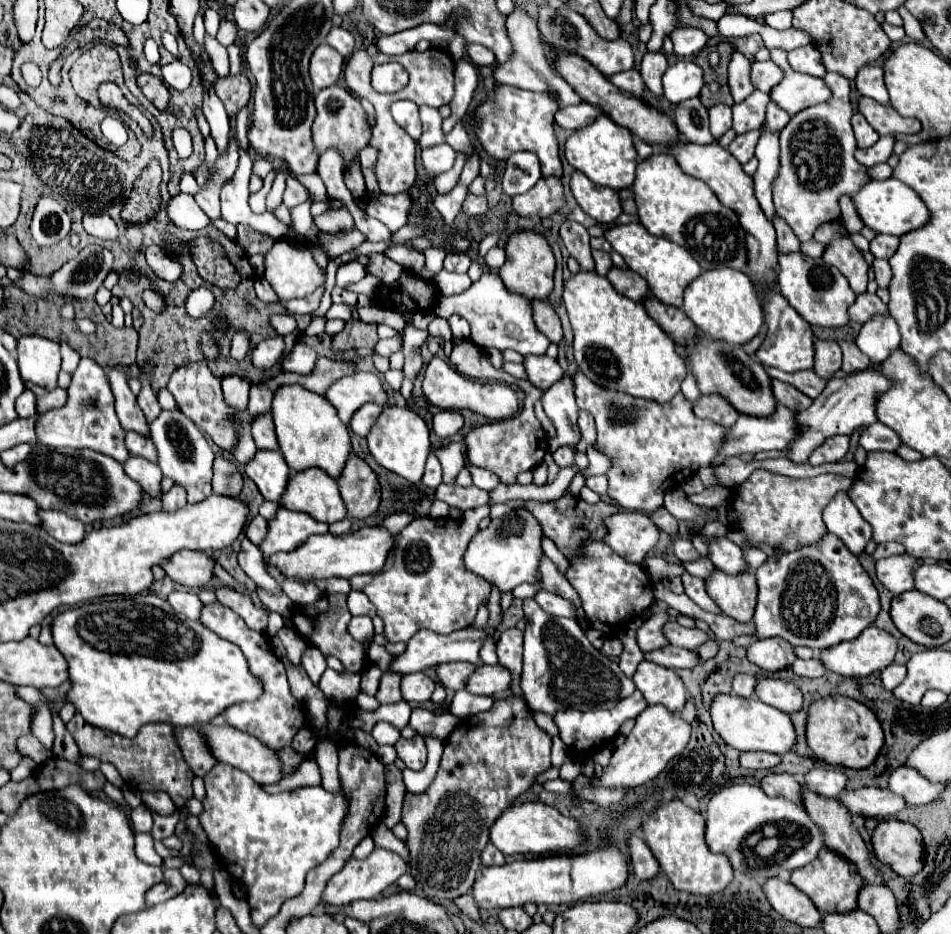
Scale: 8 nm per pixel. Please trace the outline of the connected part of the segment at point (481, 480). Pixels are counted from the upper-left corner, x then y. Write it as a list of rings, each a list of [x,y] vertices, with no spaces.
[[[472,467],[470,473],[472,473],[472,481],[474,481],[474,485],[480,487],[480,489],[484,489],[484,491],[492,491],[492,489],[496,489],[496,487],[500,485],[498,475],[492,473],[492,471],[488,471],[488,469]]]

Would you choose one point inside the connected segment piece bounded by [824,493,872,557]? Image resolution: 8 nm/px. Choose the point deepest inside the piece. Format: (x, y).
(842, 518)

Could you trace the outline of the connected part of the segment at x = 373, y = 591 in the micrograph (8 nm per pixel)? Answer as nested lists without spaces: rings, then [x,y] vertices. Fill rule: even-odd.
[[[488,505],[468,509],[460,517],[460,527],[446,519],[416,517],[394,537],[394,547],[388,553],[382,573],[350,577],[352,589],[366,593],[376,605],[378,617],[382,617],[386,625],[384,635],[390,643],[408,641],[420,629],[448,635],[472,625],[478,605],[490,595],[490,583],[464,567],[464,553],[472,537],[478,533],[478,523],[488,517],[488,513]]]

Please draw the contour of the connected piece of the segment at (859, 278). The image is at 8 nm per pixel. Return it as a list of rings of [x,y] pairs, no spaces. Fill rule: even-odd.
[[[848,237],[836,239],[828,245],[828,249],[824,251],[822,257],[828,265],[834,265],[850,283],[852,291],[856,295],[866,293],[866,285],[868,285],[868,263],[864,261],[864,257],[860,255],[860,251],[852,245],[852,241]]]

